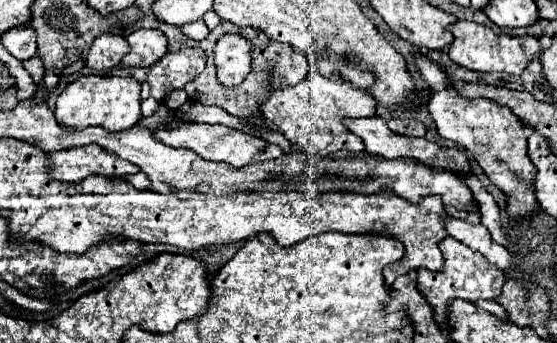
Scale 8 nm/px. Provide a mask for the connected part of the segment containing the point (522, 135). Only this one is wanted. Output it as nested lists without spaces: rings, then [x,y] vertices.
[[[414,54],[414,64],[420,78],[430,86],[428,112],[436,122],[436,130],[442,138],[458,142],[468,154],[480,164],[480,168],[490,176],[490,180],[508,194],[508,214],[512,220],[518,220],[534,210],[538,210],[538,202],[534,196],[534,178],[536,170],[526,154],[526,140],[532,134],[506,106],[500,106],[492,100],[476,98],[468,100],[450,86],[450,74],[426,54]]]

